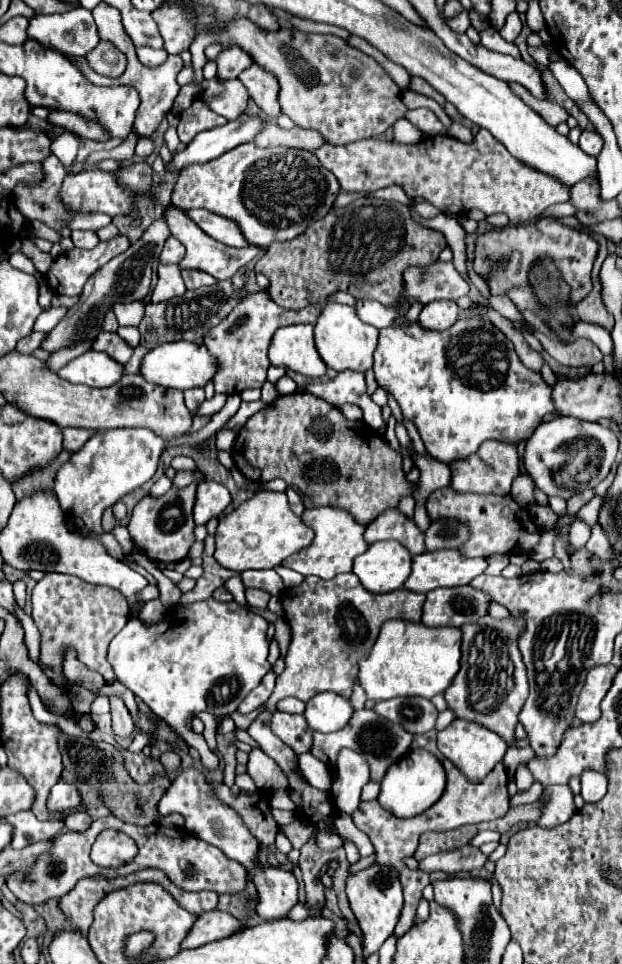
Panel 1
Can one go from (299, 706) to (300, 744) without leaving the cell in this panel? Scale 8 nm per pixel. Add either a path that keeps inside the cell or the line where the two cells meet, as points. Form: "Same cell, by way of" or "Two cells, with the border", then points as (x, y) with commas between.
Two cells, with the border (276, 710), (285, 713), (303, 714)

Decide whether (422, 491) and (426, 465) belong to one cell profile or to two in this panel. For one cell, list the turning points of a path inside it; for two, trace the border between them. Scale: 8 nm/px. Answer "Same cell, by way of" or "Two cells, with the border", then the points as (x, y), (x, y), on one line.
Same cell, by way of (428, 478)

